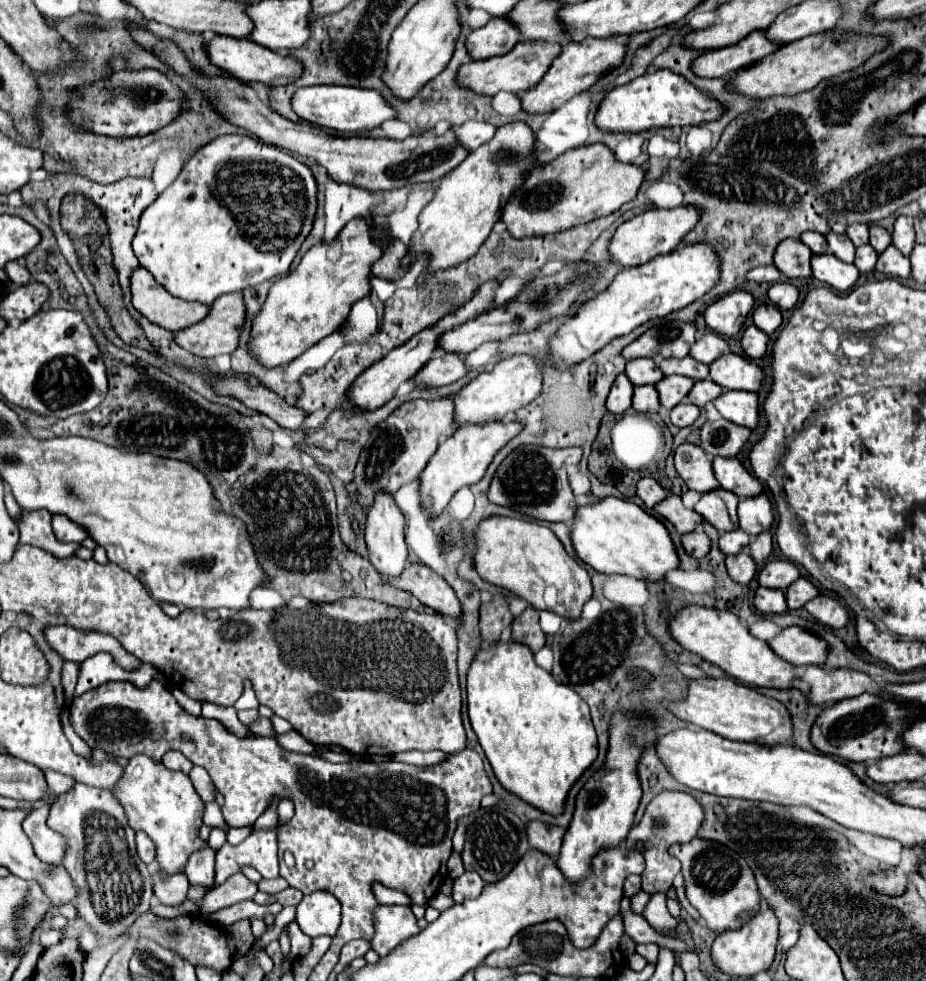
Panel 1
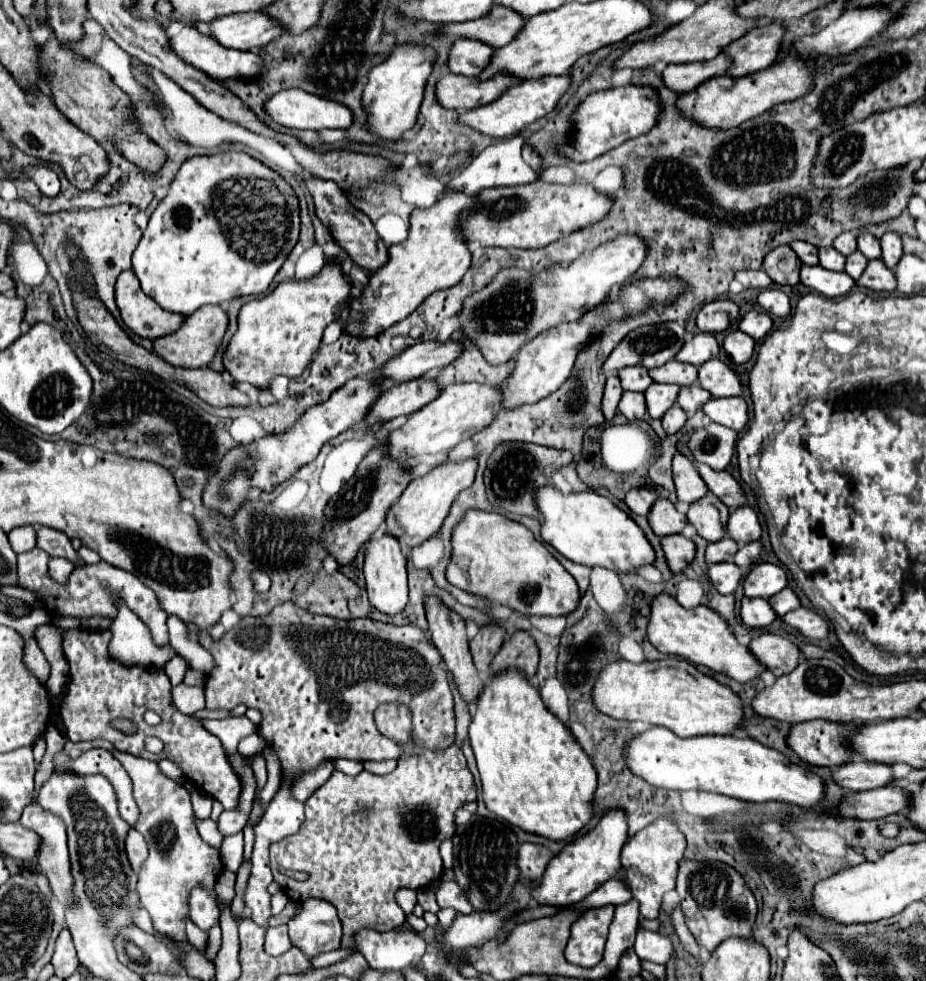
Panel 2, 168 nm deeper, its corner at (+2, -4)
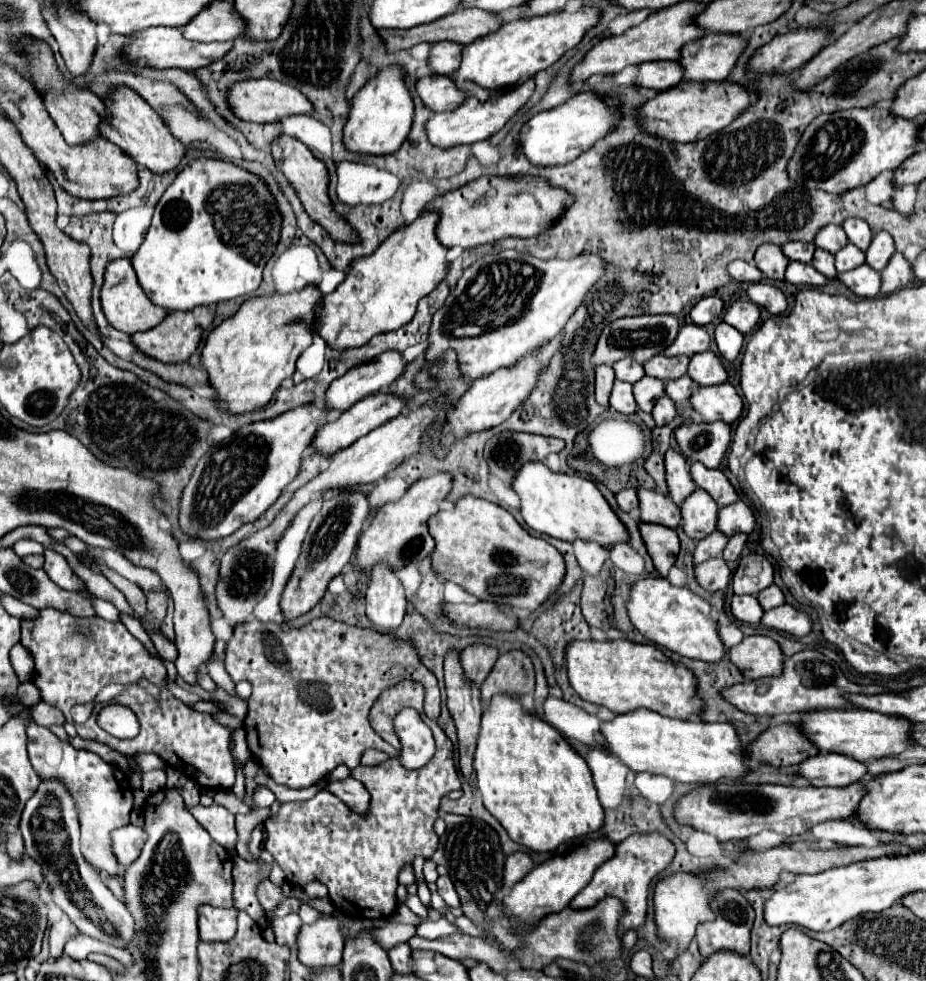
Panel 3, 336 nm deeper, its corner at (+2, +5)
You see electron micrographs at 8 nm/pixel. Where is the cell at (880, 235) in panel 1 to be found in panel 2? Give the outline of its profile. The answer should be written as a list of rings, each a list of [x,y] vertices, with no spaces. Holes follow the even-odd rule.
[[[867,231],[857,237],[857,249],[859,249],[867,259],[879,259],[879,257],[881,257],[879,239],[873,237],[873,235],[867,233]]]

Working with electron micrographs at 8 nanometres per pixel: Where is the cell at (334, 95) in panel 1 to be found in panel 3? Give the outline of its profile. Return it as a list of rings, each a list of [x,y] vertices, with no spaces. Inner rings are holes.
[[[271,78],[245,80],[241,84],[235,84],[233,88],[229,88],[229,104],[239,118],[249,120],[249,122],[277,122],[285,116],[313,112],[313,104],[307,100],[305,94],[297,92],[297,88],[293,88],[285,82],[271,80]]]

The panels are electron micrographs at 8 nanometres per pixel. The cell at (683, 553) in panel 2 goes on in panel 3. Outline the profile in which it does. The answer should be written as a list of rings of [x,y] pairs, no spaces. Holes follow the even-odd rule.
[[[641,522],[641,534],[647,544],[647,552],[653,558],[655,568],[663,578],[667,578],[669,568],[675,564],[677,554],[681,550],[679,536],[673,528],[665,528],[661,524],[645,524]]]

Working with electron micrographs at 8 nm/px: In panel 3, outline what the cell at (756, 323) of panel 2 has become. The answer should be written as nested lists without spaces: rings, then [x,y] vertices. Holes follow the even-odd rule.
[[[747,300],[747,302],[735,302],[735,304],[725,312],[725,316],[723,316],[723,320],[725,320],[727,324],[731,324],[733,328],[737,328],[737,330],[743,332],[743,334],[751,332],[751,330],[757,326],[759,318],[761,318],[759,306],[753,304],[753,302],[749,302],[749,300]]]

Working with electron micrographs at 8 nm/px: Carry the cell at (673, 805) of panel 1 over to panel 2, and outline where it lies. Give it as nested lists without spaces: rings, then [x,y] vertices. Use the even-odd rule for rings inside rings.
[[[669,817],[657,819],[647,829],[627,839],[621,851],[621,867],[625,869],[623,883],[631,889],[633,899],[639,901],[641,919],[657,919],[663,895],[675,889],[675,877],[679,861],[683,859],[683,851],[685,851],[685,837],[683,833],[679,833],[677,823]]]

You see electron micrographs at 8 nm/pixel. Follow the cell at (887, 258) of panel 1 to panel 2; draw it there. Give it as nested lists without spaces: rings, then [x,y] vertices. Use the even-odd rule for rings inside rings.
[[[873,259],[873,261],[869,261],[865,273],[855,283],[857,283],[857,287],[865,287],[873,293],[893,293],[897,279],[895,279],[893,271],[887,269],[881,259]]]

